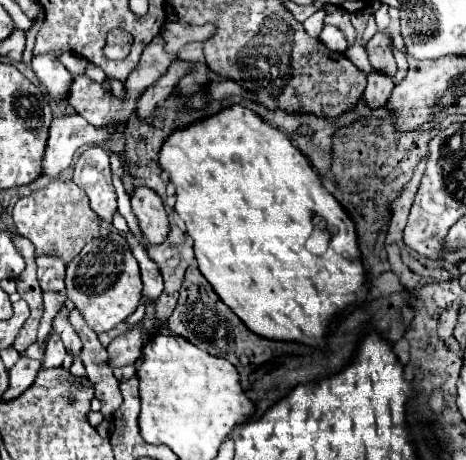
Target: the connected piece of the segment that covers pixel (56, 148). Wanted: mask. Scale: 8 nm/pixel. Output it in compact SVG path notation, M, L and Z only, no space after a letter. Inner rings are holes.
M78 115L54 119L50 125L50 137L46 141L42 157L42 175L54 179L64 169L70 167L72 157L80 147L104 141L104 137L110 137L114 129L114 125L94 127Z

